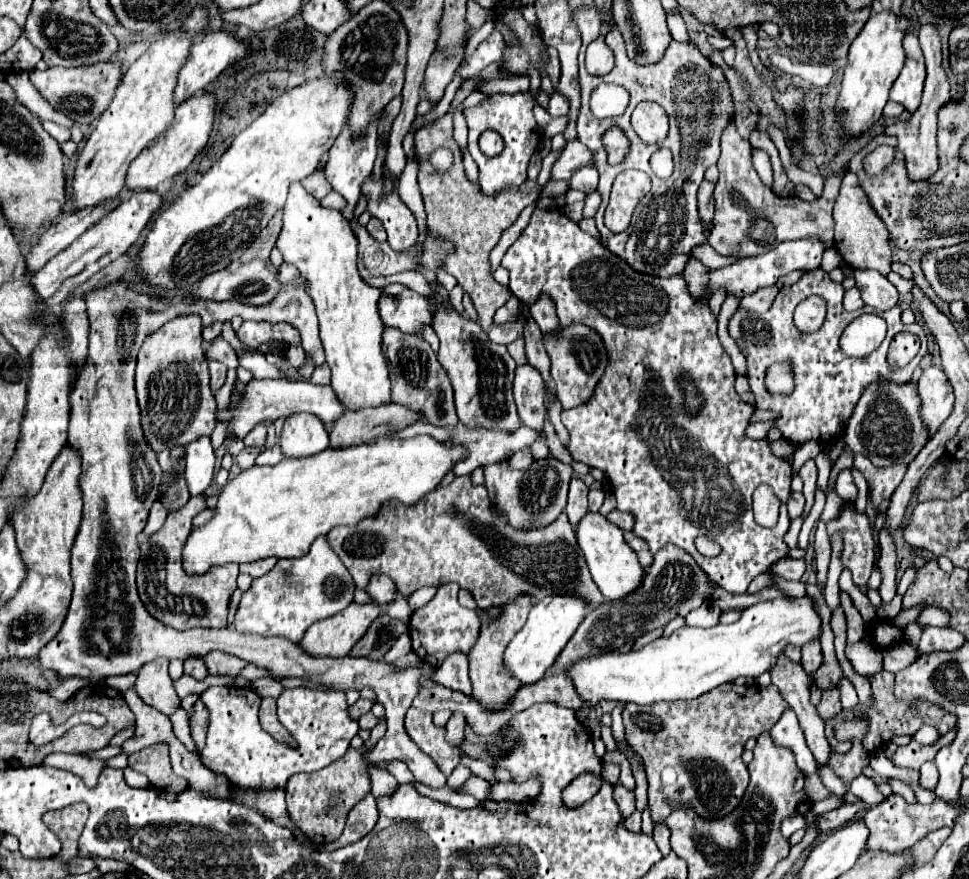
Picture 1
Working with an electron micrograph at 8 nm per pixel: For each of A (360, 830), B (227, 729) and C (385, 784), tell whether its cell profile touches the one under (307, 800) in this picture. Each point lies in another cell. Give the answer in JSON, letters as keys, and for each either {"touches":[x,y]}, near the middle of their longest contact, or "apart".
{"A":{"touches":[346,817]},"B":{"touches":[306,772]},"C":{"touches":[369,778]}}

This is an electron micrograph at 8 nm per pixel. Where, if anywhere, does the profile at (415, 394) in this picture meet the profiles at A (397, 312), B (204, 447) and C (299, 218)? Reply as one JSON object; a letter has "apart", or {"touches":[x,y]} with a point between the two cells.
{"A":{"touches":[401,329]},"B":"apart","C":{"touches":[386,363]}}

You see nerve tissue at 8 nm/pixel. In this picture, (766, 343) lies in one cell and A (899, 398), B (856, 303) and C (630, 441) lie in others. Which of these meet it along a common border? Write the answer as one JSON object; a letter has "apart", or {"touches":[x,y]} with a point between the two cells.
{"A":{"touches":[867,389]},"B":{"touches":[846,309]},"C":{"touches":[811,269]}}

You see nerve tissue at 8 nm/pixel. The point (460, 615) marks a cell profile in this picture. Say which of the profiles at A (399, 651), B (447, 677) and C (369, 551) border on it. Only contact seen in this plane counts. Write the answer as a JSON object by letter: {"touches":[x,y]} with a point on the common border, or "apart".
{"A":{"touches":[410,639]},"B":{"touches":[451,653]},"C":{"touches":[450,581]}}

